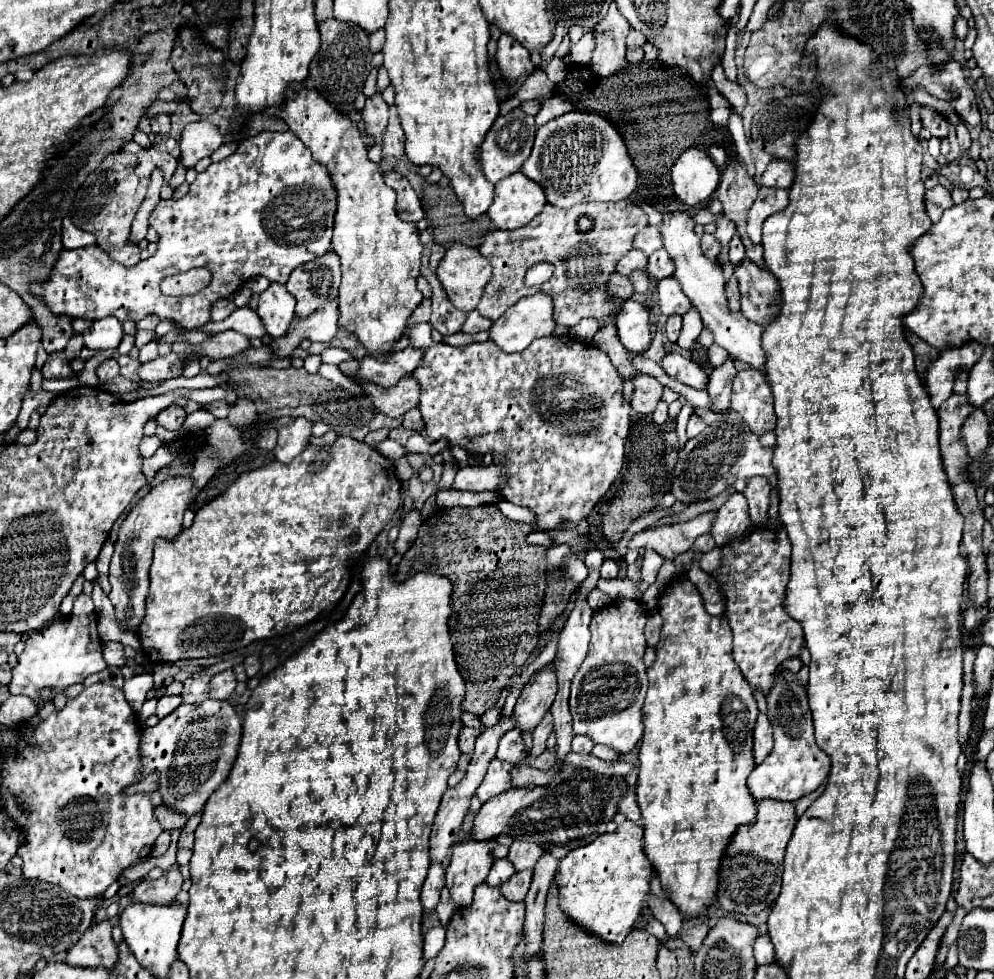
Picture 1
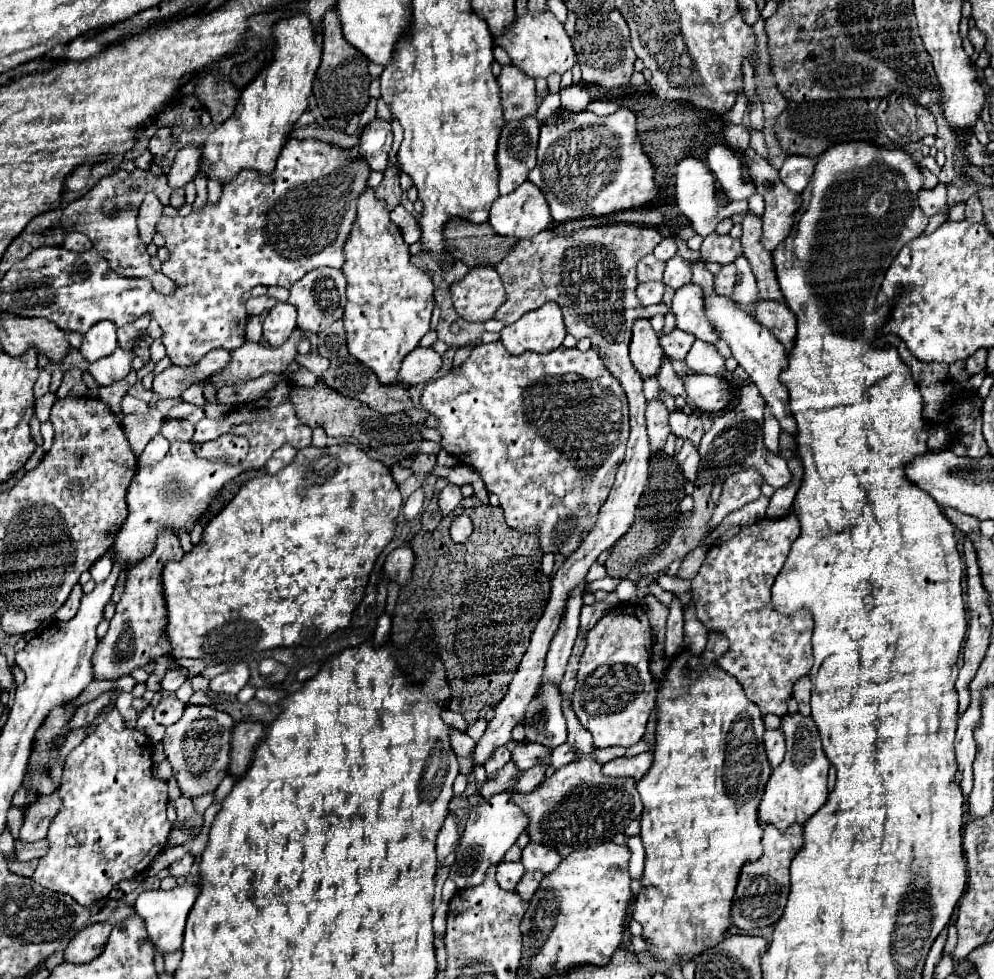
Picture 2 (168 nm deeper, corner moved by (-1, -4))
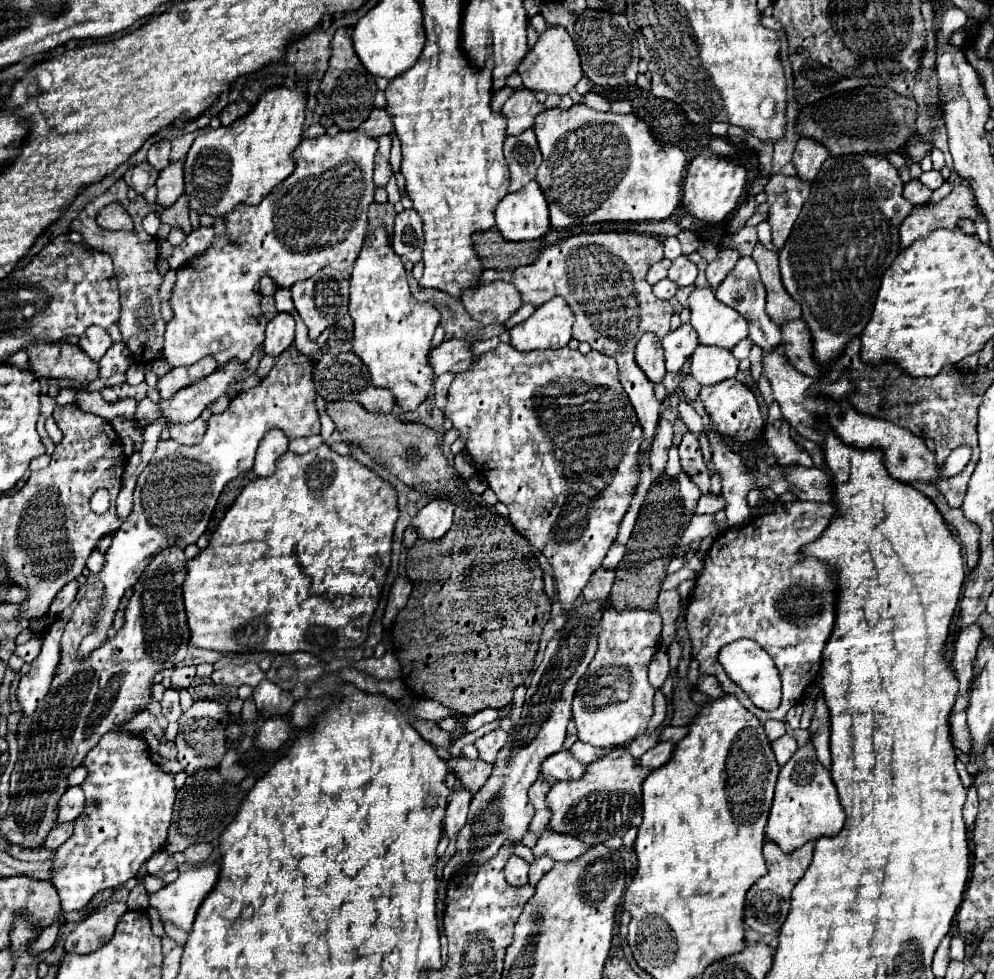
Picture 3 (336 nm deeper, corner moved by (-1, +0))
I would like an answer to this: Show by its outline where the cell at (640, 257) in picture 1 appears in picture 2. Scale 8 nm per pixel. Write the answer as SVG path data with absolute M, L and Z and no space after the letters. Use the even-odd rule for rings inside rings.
M647 255L645 259L641 259L637 263L637 279L639 279L639 283L645 283L645 281L661 281L663 269L665 269L665 263L663 261L655 259L653 255Z

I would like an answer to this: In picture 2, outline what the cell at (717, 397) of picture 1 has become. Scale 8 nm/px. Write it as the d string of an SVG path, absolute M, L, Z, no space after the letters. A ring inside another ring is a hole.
M693 411L693 413L671 413L669 415L669 427L677 437L683 439L691 439L695 447L699 447L699 439L703 435L703 425L707 425L713 419L713 413L701 413L701 411Z

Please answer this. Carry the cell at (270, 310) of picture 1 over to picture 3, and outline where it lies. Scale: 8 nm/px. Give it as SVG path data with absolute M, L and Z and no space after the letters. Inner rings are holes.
M279 313L267 325L263 351L265 355L277 357L293 343L293 339L295 339L295 319L289 313Z

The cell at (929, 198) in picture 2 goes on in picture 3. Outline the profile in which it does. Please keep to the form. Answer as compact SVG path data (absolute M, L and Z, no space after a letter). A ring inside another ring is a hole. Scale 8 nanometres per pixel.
M909 181L903 185L903 197L913 205L927 203L931 199L931 189L925 187L921 181Z

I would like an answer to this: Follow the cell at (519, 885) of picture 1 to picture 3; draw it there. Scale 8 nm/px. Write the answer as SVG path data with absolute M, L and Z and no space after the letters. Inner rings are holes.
M539 857L531 863L529 869L529 885L537 885L537 881L555 865L555 861L551 857Z

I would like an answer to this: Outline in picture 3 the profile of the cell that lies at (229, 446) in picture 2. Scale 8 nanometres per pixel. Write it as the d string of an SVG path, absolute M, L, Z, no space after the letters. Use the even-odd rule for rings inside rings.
M197 419L189 425L169 425L169 433L171 433L171 439L177 443L195 445L201 441L201 437L205 433L205 421Z

